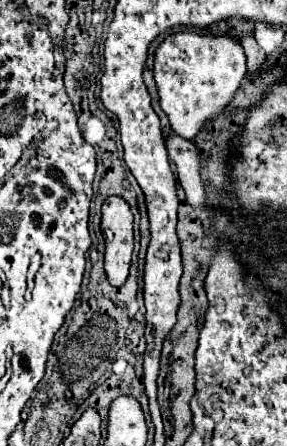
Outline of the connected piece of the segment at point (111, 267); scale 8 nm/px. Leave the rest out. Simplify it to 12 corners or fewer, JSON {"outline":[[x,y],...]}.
{"outline":[[123,197],[101,209],[105,271],[125,285],[133,255],[133,213]]}

